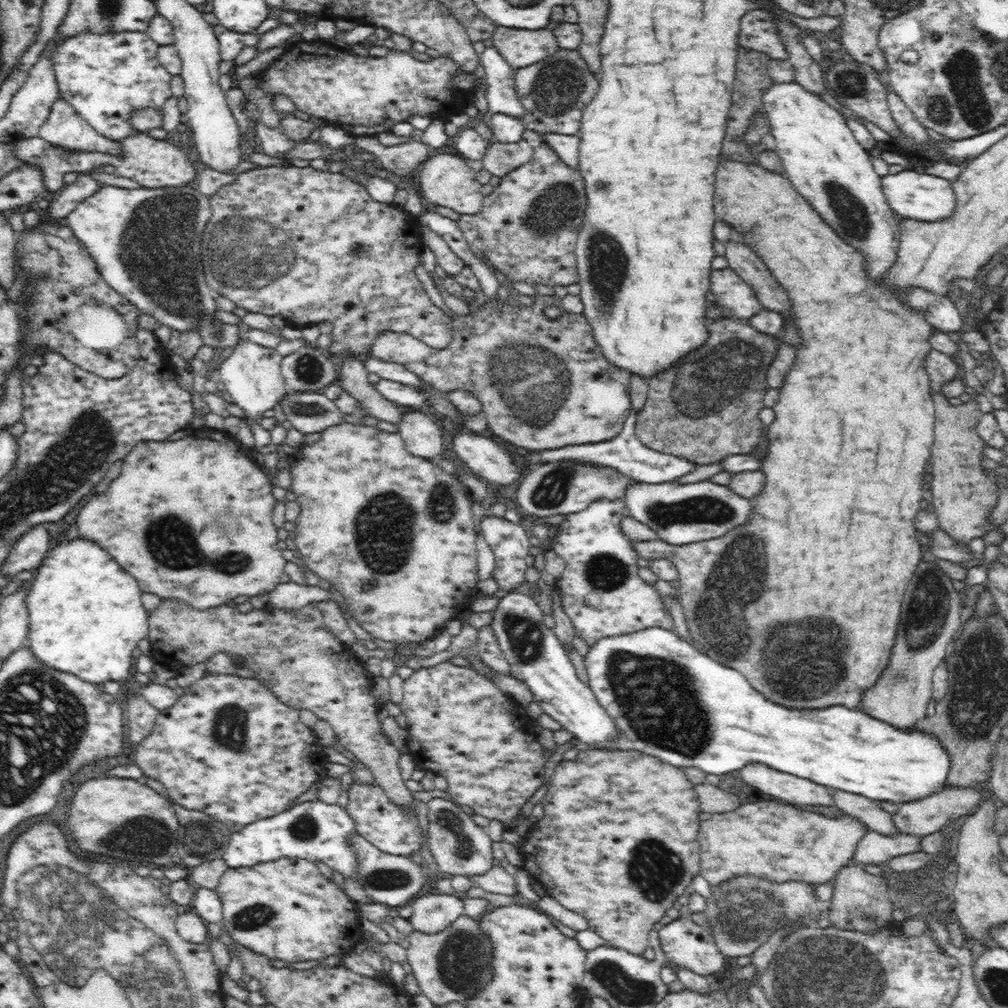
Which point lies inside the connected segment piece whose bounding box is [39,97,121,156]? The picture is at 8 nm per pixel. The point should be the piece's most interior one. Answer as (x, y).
(65, 127)

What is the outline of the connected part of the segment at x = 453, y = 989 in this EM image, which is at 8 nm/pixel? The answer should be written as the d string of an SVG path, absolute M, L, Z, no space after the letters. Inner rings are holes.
M459 916L450 926L436 934L426 934L420 931L412 931L407 936L409 946L407 948L407 960L405 965L412 969L412 974L417 980L421 994L428 997L435 1006L446 1006L449 1002L465 1003L468 998L476 996L486 984L492 980L492 941L484 931L480 929L478 920L470 916Z

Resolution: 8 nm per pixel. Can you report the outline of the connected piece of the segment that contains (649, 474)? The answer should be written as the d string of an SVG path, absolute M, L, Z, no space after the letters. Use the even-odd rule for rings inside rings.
M630 408L627 419L623 424L622 430L618 436L606 442L594 444L577 444L566 445L559 449L546 449L533 452L531 455L526 455L522 458L524 464L549 463L556 461L578 461L580 463L590 463L590 465L600 465L600 467L610 467L616 469L618 473L628 477L638 483L662 484L664 482L672 482L680 476L692 472L695 467L693 461L689 461L684 457L670 456L668 453L656 451L648 448L635 433L635 422L637 419L637 411Z

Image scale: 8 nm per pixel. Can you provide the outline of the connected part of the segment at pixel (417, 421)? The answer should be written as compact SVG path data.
M406 409L396 425L410 454L430 460L440 458L447 451L442 430L430 416L416 409Z

